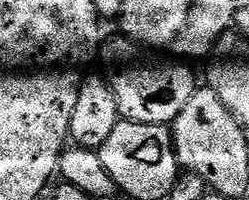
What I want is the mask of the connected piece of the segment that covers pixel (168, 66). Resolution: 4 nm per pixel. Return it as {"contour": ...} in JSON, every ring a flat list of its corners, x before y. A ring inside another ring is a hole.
{"contour":[[126,37,118,38,102,44,101,60,107,66,105,78,117,97,120,116,132,123,174,124,181,109,189,105,189,97,197,90,194,73,183,64,186,62,148,53,140,44]]}

